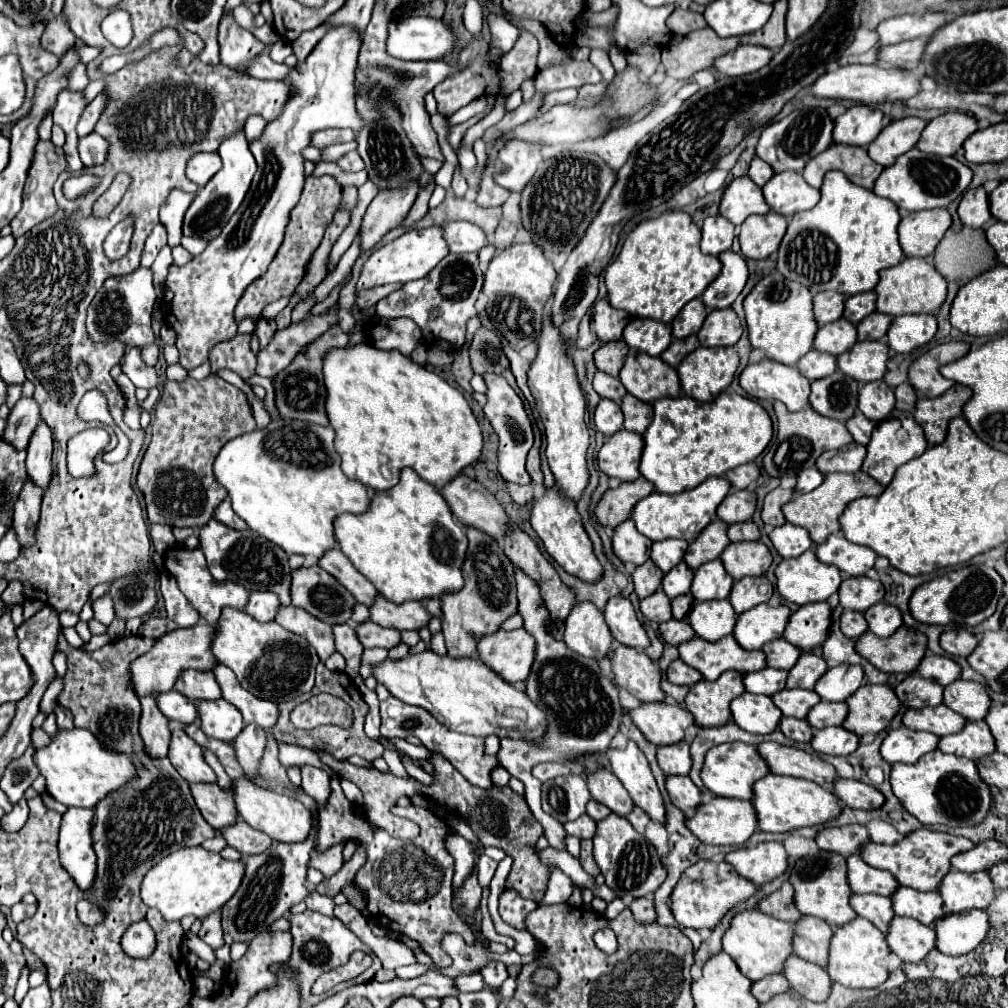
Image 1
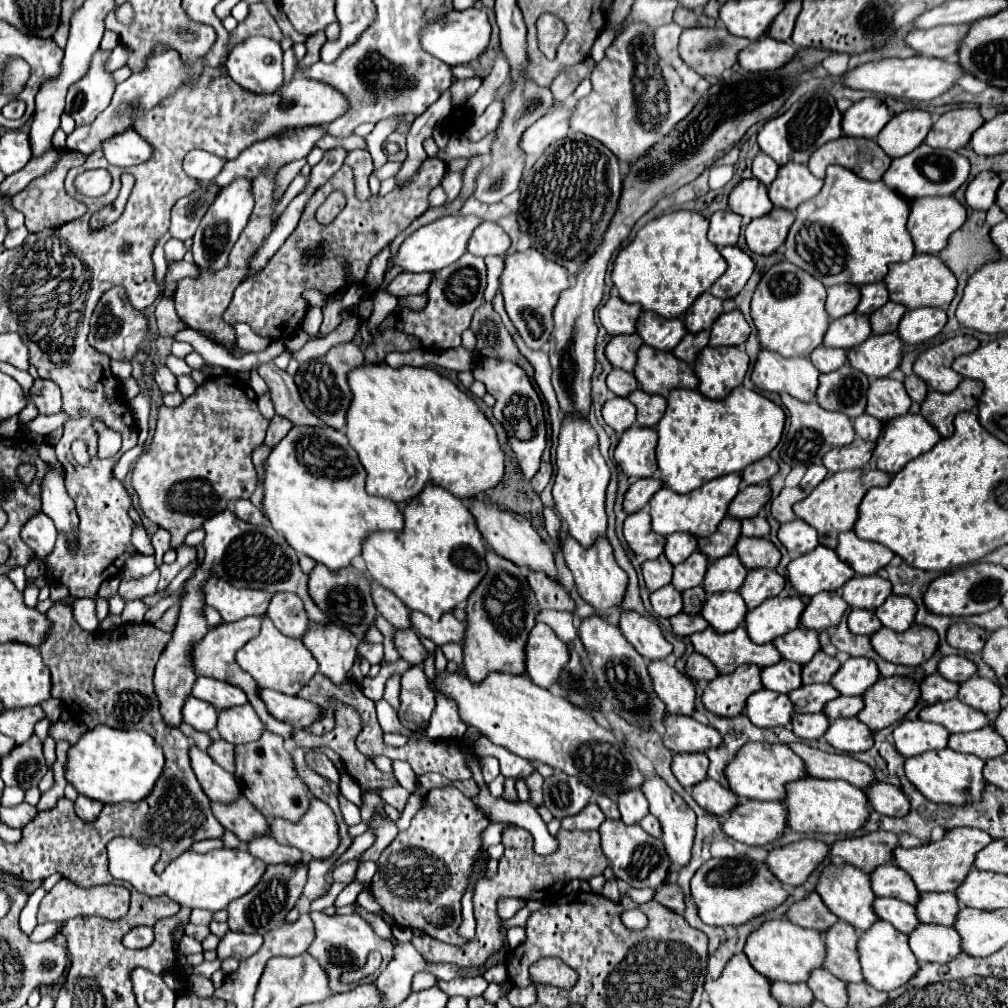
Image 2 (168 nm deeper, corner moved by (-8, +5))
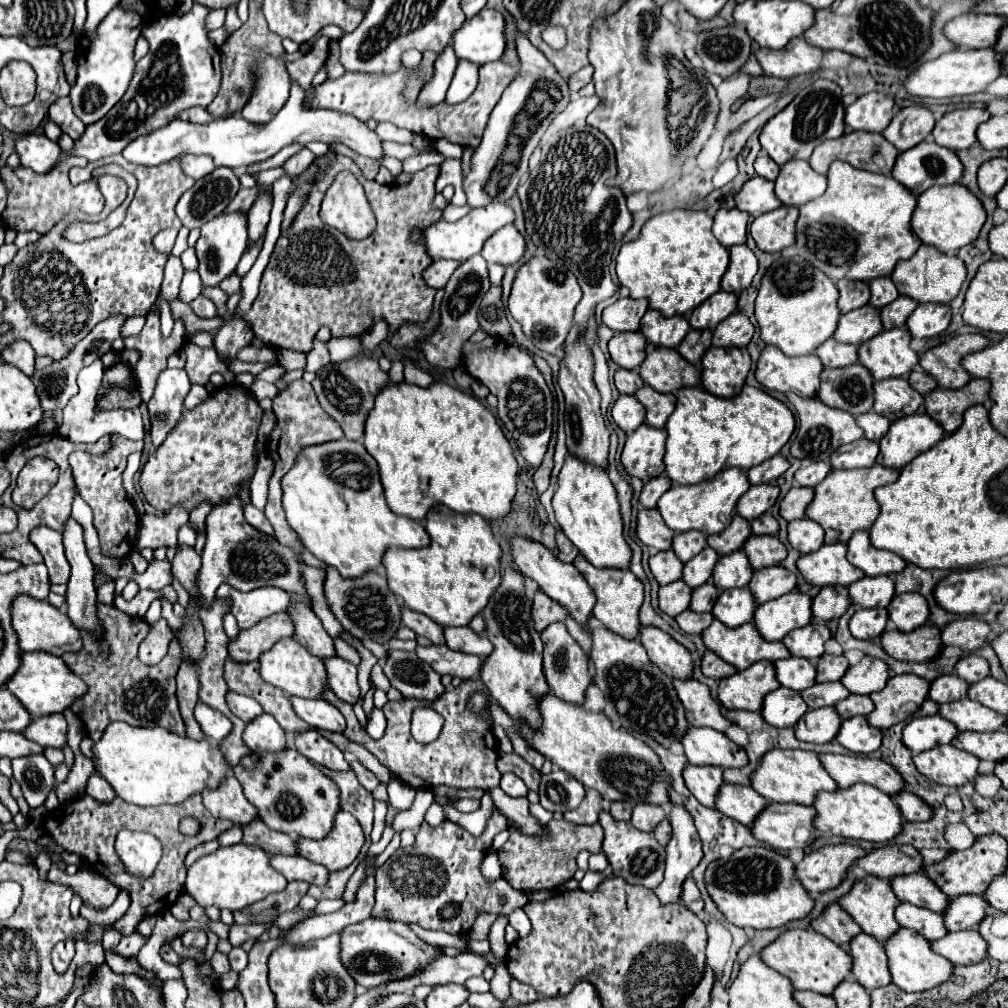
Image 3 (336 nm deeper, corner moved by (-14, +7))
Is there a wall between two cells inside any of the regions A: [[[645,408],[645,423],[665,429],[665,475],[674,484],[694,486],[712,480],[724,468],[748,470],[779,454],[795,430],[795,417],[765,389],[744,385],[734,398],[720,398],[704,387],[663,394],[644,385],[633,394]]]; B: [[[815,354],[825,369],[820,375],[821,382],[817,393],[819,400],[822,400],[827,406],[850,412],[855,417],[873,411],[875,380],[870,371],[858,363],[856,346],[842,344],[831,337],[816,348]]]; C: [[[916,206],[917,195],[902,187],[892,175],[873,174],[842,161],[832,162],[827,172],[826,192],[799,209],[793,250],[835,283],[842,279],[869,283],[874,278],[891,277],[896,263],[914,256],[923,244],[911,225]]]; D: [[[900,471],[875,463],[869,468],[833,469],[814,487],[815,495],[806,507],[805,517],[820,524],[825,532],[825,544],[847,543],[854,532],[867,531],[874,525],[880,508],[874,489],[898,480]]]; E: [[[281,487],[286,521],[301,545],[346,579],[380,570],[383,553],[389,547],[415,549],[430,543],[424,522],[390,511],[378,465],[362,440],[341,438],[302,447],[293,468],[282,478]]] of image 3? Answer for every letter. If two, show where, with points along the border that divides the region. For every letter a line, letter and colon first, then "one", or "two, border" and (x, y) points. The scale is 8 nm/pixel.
A: two, border (675, 393), (674, 409), (665, 422), (665, 428)
B: two, border (857, 363), (841, 367), (825, 369)
C: one
D: one
E: one

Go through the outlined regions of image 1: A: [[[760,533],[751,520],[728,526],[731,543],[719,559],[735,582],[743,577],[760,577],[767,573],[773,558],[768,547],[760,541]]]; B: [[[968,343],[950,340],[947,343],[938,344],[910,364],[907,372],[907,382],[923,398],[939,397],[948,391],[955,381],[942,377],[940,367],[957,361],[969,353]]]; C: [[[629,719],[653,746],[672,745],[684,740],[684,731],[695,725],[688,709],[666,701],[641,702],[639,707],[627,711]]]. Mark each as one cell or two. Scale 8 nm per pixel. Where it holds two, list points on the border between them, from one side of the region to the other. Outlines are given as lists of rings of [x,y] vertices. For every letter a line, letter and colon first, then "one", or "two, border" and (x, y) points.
A: two, border (759, 540), (745, 540), (731, 542)
B: one
C: one

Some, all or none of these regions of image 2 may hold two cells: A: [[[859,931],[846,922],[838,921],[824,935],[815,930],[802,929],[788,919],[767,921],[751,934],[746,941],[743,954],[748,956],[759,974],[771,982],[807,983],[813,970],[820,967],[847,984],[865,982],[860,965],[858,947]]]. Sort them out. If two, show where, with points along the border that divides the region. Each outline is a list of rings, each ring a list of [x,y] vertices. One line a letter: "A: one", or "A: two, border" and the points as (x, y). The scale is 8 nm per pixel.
A: two, border (823, 935), (823, 943), (826, 947), (824, 966)

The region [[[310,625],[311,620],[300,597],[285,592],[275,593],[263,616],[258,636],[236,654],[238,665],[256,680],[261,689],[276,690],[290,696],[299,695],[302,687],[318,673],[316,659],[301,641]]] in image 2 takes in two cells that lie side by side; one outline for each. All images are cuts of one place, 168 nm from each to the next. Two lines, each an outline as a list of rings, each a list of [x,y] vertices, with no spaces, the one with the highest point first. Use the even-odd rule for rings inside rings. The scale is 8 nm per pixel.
[[[275,593],[265,616],[272,620],[282,634],[295,640],[302,640],[311,625],[302,599],[291,593]]]
[[[263,616],[258,636],[247,642],[235,657],[243,672],[252,676],[261,689],[276,690],[290,696],[299,695],[302,687],[318,673],[316,659],[304,643],[282,634],[267,616]]]

